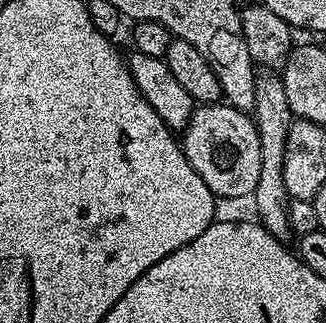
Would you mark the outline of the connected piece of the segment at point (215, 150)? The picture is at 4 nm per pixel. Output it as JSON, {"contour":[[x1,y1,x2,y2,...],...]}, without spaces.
{"contour":[[214,103,194,108,189,126,183,131,183,148,191,167,199,171,199,179,207,183,214,198,245,197,248,198,255,191,255,183,259,183,259,135,257,125,252,116,245,113,233,103]]}

